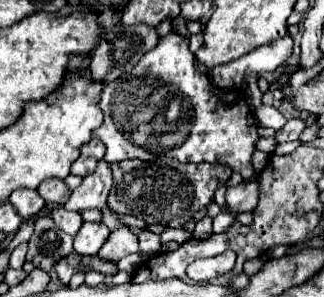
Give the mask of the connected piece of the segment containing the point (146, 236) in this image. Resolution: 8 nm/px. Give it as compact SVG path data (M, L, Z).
M142 231L138 235L138 239L140 239L140 251L144 251L144 253L156 253L162 249L160 237L154 235L152 231Z

